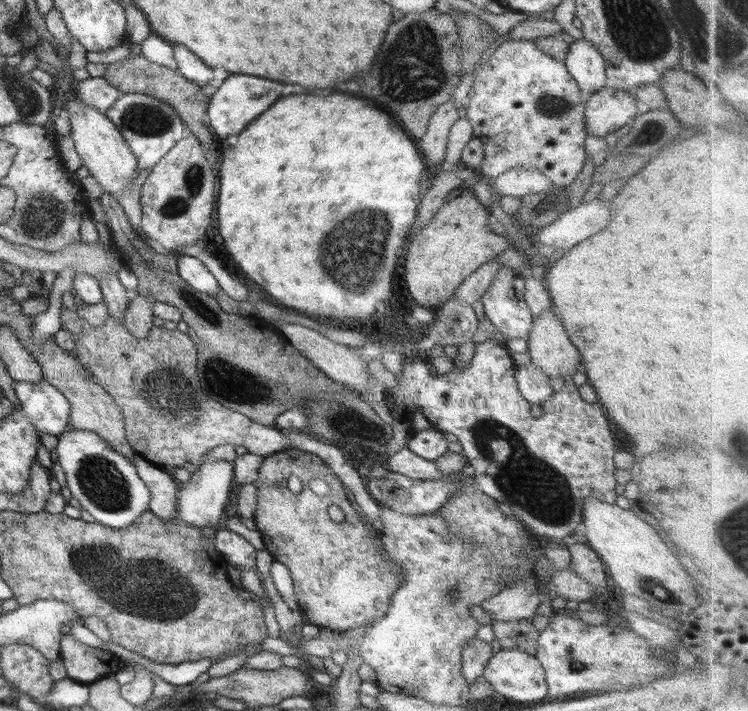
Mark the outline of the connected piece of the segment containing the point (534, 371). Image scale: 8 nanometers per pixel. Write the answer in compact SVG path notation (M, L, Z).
M533 362L516 366L515 379L520 394L531 405L540 405L541 402L552 398L554 394L550 386L551 379Z

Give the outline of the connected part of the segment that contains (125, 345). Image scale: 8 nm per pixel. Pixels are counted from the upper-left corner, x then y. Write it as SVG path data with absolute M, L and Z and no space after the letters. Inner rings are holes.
M62 305L61 308L61 328L69 330L75 336L76 346L72 351L74 356L93 374L96 382L104 387L110 396L115 400L115 403L121 408L125 420L126 438L130 446L146 460L154 463L156 466L164 469L167 473L174 474L175 468L185 468L190 474L202 464L203 456L208 454L210 450L217 446L224 446L225 444L233 444L234 446L245 446L248 452L257 454L258 456L268 456L276 452L284 451L291 447L290 438L283 434L280 429L276 427L268 427L253 420L247 416L234 412L219 402L211 400L211 398L204 394L201 388L198 388L200 383L199 376L197 375L197 350L194 346L194 341L187 335L187 333L180 332L178 329L169 329L163 326L153 326L150 334L146 338L136 338L130 331L123 325L122 321L116 320L113 316L109 316L101 321L98 327L92 327L84 319L82 319L76 311L68 309Z

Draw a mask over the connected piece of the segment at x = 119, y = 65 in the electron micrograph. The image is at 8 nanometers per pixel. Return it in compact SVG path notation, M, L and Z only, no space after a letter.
M141 52L137 57L132 56L122 60L121 62L109 63L108 70L106 73L104 73L102 78L104 78L104 80L106 80L109 84L112 84L112 86L114 86L116 89L119 89L123 94L146 94L152 98L155 98L156 100L159 100L160 102L169 104L176 111L177 116L183 120L185 126L190 130L189 134L193 134L203 144L204 147L209 147L210 144L212 144L212 138L214 138L216 134L212 132L208 115L206 114L209 103L209 95L206 96L207 99L206 97L201 97L201 99L199 99L196 96L198 95L198 91L200 91L198 85L192 84L190 80L183 78L181 74L177 73L177 71L168 69L165 66L160 66L159 64L150 63L150 61L148 61L148 59L146 59L146 57L144 57Z

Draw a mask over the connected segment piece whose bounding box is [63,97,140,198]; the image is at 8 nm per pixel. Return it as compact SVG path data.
M80 97L65 100L63 108L68 112L69 137L73 140L76 153L84 162L83 167L87 168L89 174L101 184L105 192L118 198L124 187L140 173L140 170L137 170L136 156L132 155L116 125L104 113L92 105L87 105Z

